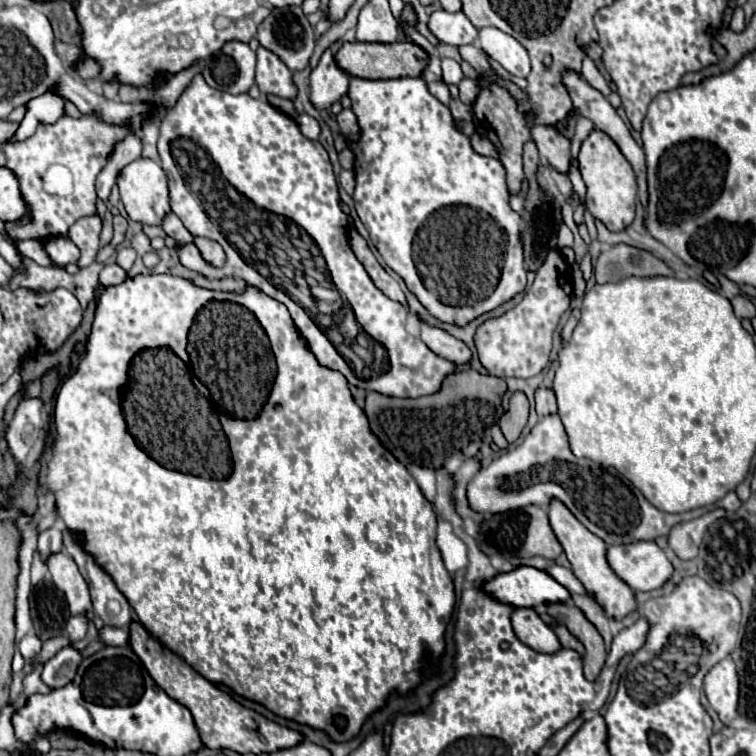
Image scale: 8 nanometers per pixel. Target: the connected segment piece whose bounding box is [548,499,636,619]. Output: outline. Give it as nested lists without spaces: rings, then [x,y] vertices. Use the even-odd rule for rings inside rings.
[[[552,499],[548,505],[548,517],[550,517],[550,527],[556,535],[556,539],[560,541],[568,561],[572,563],[572,571],[574,575],[582,581],[582,585],[588,589],[590,595],[596,597],[596,601],[604,607],[608,617],[614,619],[622,619],[624,615],[628,615],[630,611],[636,609],[636,597],[632,593],[632,589],[610,569],[608,561],[606,561],[606,543],[598,541],[598,537],[594,537],[594,533],[590,533],[570,511],[568,507],[558,501]]]

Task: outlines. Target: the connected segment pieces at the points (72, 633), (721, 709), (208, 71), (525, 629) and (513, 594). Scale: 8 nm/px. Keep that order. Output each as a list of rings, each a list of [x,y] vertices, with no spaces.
[[[76,615],[76,617],[68,619],[68,623],[66,623],[66,635],[68,635],[70,643],[76,643],[76,641],[84,639],[86,627],[88,627],[88,621],[86,621],[84,615]]]
[[[732,659],[720,661],[714,669],[704,677],[704,691],[718,713],[724,725],[730,725],[732,719],[738,717],[738,697],[740,697],[740,677]]]
[[[228,41],[224,47],[202,61],[202,77],[214,89],[246,93],[254,85],[256,53],[242,41]]]
[[[514,609],[512,611],[514,635],[540,653],[554,653],[560,649],[560,641],[554,631],[536,615],[534,609]]]
[[[518,567],[510,573],[482,581],[480,589],[500,603],[512,607],[538,607],[540,603],[564,603],[570,599],[570,591],[552,579],[546,571],[536,567]]]

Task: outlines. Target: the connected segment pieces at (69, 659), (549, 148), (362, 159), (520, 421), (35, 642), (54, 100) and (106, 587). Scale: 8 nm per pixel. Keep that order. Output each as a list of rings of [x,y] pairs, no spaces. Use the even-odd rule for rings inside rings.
[[[64,647],[50,661],[44,663],[44,669],[42,669],[44,683],[52,689],[68,685],[74,679],[74,673],[76,673],[80,661],[82,661],[80,651],[76,651],[74,647]]]
[[[542,125],[532,127],[532,137],[534,137],[544,161],[554,171],[568,175],[568,171],[570,171],[570,139],[560,135],[554,127],[542,127]]]
[[[424,75],[418,77],[400,77],[394,81],[380,81],[380,85],[376,85],[376,81],[370,79],[358,79],[358,77],[350,77],[350,87],[348,87],[348,97],[352,101],[352,111],[358,117],[360,123],[360,139],[358,141],[348,141],[348,147],[354,151],[356,161],[354,161],[354,171],[356,171],[356,191],[354,191],[354,203],[356,203],[356,213],[362,219],[364,227],[370,233],[372,243],[376,245],[378,253],[382,255],[382,259],[386,261],[386,265],[396,271],[406,287],[416,295],[416,299],[426,307],[426,311],[436,317],[442,323],[452,323],[458,327],[468,325],[470,321],[474,321],[476,317],[494,311],[496,307],[508,303],[514,295],[518,295],[520,291],[524,291],[526,287],[526,269],[524,269],[524,261],[522,261],[522,243],[520,243],[520,215],[514,213],[508,205],[510,195],[506,189],[506,169],[504,165],[494,159],[494,157],[482,157],[478,153],[472,151],[470,147],[470,137],[460,133],[456,129],[456,121],[450,115],[450,109],[446,105],[442,105],[430,91],[428,91],[428,81]],[[444,207],[472,207],[472,209],[464,209],[464,211],[456,211],[456,209],[444,209]]]
[[[514,391],[510,397],[508,411],[500,417],[502,433],[506,435],[506,439],[510,443],[514,443],[518,439],[522,427],[528,421],[528,407],[530,407],[530,403],[528,403],[528,397],[524,395],[524,391]]]
[[[28,633],[28,635],[24,635],[24,637],[20,639],[18,649],[20,649],[20,653],[24,655],[24,659],[30,661],[30,659],[34,659],[34,657],[40,653],[40,649],[42,649],[42,641],[40,641],[34,633]]]
[[[50,87],[44,95],[30,99],[26,103],[26,115],[20,121],[10,143],[18,143],[18,141],[28,139],[36,131],[38,123],[44,123],[44,125],[56,123],[60,117],[66,115],[64,103],[66,103],[66,99],[62,95],[58,95],[56,87]]]
[[[64,531],[64,541],[66,541],[66,551],[72,555],[82,577],[90,587],[94,613],[104,621],[104,625],[130,627],[130,623],[134,621],[134,613],[126,597],[118,591],[118,587],[110,579],[110,575],[104,569],[100,569],[88,553],[82,553],[82,545],[78,545],[78,541],[74,541],[74,537],[70,537],[70,533],[66,531]]]

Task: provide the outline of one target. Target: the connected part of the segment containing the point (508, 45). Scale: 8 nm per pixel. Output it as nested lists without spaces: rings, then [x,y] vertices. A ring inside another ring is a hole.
[[[484,27],[478,31],[478,47],[486,51],[494,61],[498,61],[512,75],[528,77],[530,73],[528,53],[524,45],[512,35],[496,27]]]

